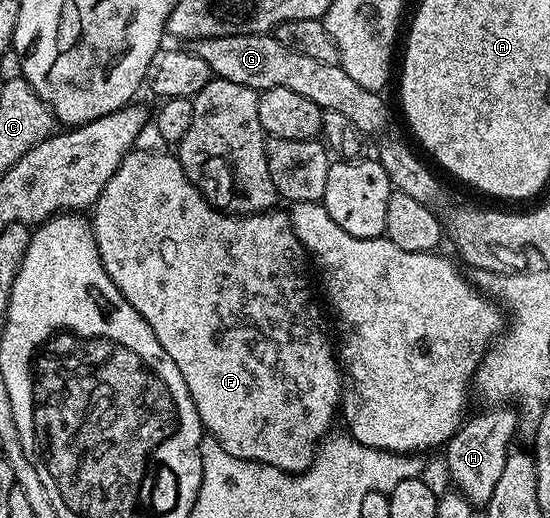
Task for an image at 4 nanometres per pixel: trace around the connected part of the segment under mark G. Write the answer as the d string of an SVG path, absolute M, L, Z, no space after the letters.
M274 34L197 39L193 50L201 61L207 62L212 76L237 81L237 85L245 85L260 93L269 89L291 88L323 110L344 113L364 135L379 132L387 123L387 105L380 92L362 89L340 65L306 57Z

